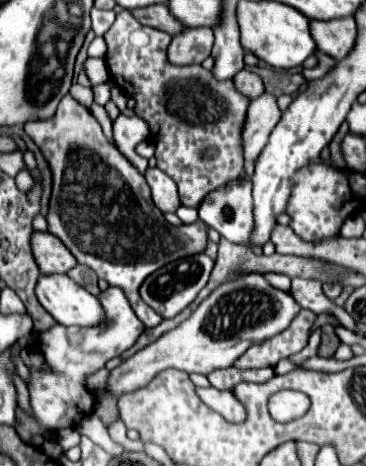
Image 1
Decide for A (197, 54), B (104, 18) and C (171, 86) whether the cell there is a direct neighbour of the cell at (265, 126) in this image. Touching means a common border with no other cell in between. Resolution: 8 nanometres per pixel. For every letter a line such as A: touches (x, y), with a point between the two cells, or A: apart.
A: apart
B: apart
C: touches (240, 138)

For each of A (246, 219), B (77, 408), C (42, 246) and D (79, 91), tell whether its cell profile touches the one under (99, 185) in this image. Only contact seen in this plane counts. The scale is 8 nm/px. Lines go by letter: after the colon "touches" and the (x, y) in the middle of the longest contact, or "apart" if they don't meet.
A: touches (203, 221)
B: touches (129, 303)
C: touches (64, 245)
D: touches (78, 101)

